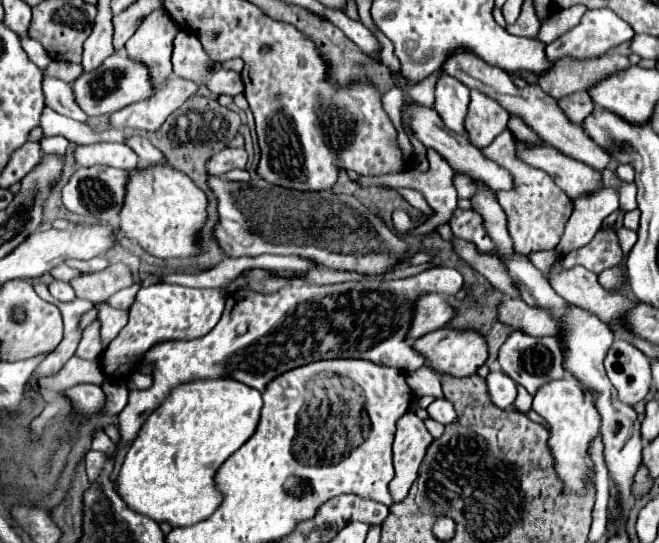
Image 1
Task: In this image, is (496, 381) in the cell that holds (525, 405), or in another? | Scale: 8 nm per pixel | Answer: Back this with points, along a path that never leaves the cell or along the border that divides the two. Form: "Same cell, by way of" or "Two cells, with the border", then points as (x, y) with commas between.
Two cells, with the border (513, 406), (513, 403), (515, 402), (518, 394), (516, 386), (517, 382)

